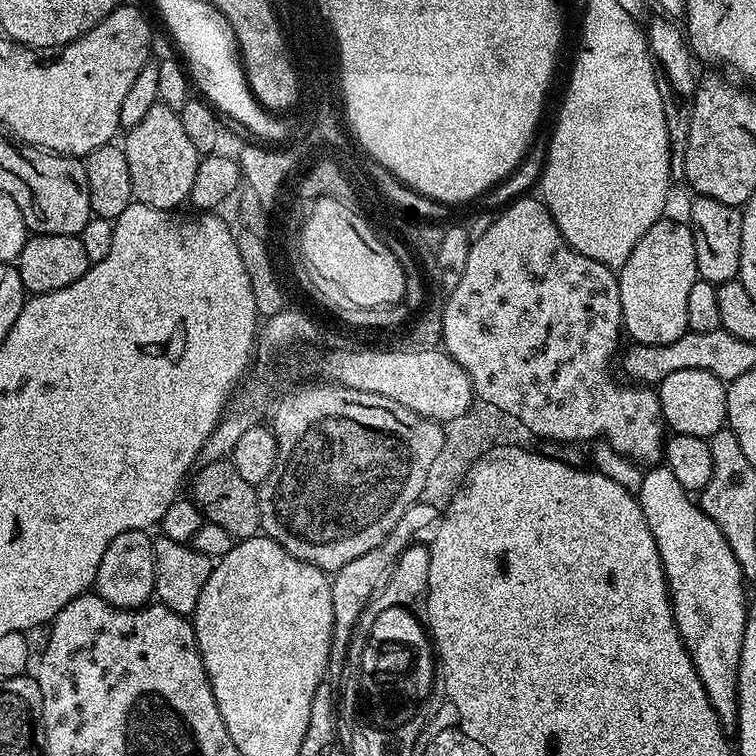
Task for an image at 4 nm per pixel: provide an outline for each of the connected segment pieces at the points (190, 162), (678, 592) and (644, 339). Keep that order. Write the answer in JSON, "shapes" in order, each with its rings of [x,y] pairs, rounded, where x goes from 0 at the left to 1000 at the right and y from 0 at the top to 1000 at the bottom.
{"shapes":[[[[209,135],[198,140],[180,167],[168,171],[165,180],[169,181],[161,185],[161,194],[172,220],[176,261],[200,275],[237,276],[237,270],[250,263],[258,228],[267,210],[241,168],[237,147]]],[[[882,616],[858,618],[848,628],[844,660],[854,696],[860,696],[870,722],[897,839],[915,866],[934,923],[939,923],[954,962],[972,964],[979,861],[989,821],[989,799],[984,794],[987,763],[976,749],[976,738],[971,738],[971,728],[966,728],[955,701],[944,696]]],[[[886,286],[874,287],[845,316],[833,340],[816,358],[821,430],[829,446],[832,442],[835,451],[849,456],[884,456],[897,450],[910,435],[909,390],[923,369],[914,298]]]]}

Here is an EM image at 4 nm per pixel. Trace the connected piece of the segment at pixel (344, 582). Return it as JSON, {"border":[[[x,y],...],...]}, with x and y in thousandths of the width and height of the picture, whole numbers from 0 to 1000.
{"border":[[[552,664],[540,671],[537,680],[526,685],[526,696],[521,696],[521,701],[516,701],[516,706],[511,706],[511,712],[505,712],[505,717],[500,717],[495,728],[458,743],[458,749],[438,758],[437,796],[442,802],[442,833],[431,890],[435,901],[444,902],[454,889],[454,881],[459,873],[459,857],[464,849],[464,836],[468,833],[470,823],[474,821],[474,815],[484,807],[493,790],[508,776],[519,753],[528,743],[529,734],[545,722],[548,716],[556,712],[553,709],[558,708],[566,697],[570,700],[578,692],[575,688],[579,688],[579,672],[577,677],[574,668],[561,665]]]}

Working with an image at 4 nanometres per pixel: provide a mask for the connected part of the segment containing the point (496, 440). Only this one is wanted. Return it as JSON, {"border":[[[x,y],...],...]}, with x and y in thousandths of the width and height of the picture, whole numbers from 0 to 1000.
{"border":[[[639,532],[626,533],[610,552],[586,562],[587,589],[579,601],[577,612],[582,630],[590,639],[607,642],[618,638],[624,619],[640,608],[640,603],[651,603],[651,598],[675,590],[680,585],[677,571],[685,574],[694,570],[690,558],[681,556],[675,548],[659,542],[659,537],[648,537]]]}

